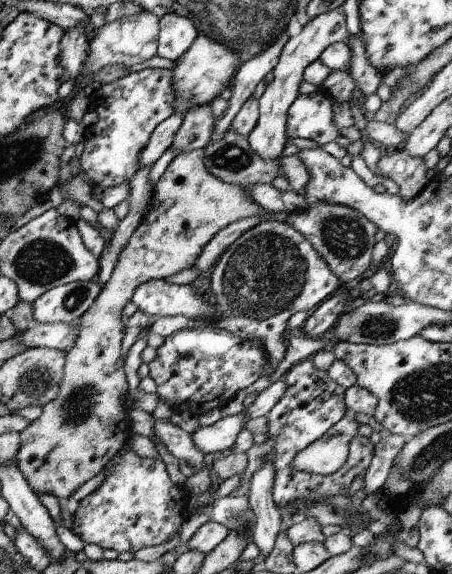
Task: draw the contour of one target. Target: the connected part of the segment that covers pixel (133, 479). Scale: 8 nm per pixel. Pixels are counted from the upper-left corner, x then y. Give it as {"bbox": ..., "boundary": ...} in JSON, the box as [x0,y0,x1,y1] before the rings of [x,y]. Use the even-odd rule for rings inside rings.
{"bbox":[71,444,185,553],"boundary":[[[129,444],[109,459],[103,467],[101,485],[77,505],[71,521],[71,532],[83,544],[95,544],[103,550],[136,553],[145,547],[161,545],[180,533],[185,520],[183,491],[169,479],[165,465],[158,456],[139,458]]]}

